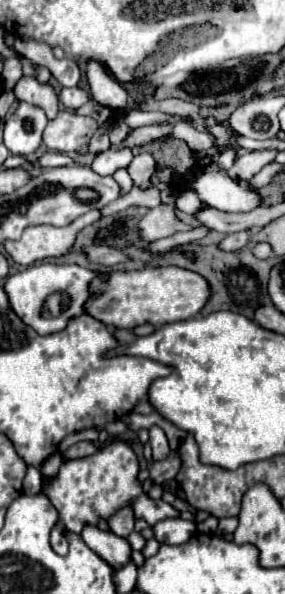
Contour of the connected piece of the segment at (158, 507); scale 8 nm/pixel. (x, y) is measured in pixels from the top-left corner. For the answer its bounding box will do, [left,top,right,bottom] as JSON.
[43,442,179,554]

